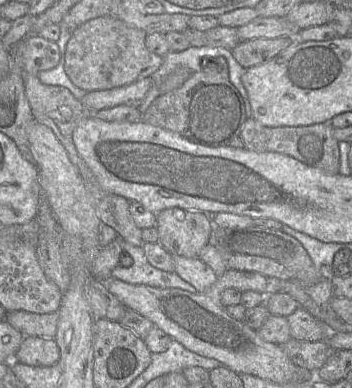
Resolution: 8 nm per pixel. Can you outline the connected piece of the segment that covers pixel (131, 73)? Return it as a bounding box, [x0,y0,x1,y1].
[65,16,163,92]

